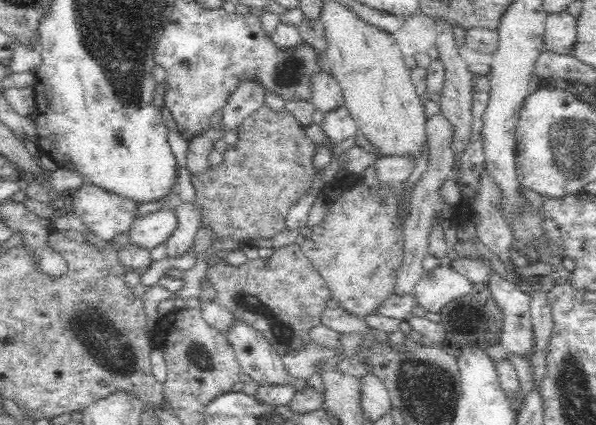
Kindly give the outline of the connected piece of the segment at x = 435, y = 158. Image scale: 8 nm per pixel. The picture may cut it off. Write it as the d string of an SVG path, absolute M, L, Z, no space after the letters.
M443 111L427 117L426 143L427 150L429 151L427 152L427 154L429 154L429 158L427 158L429 162L427 162L427 168L425 168L420 179L414 184L415 187L409 191L409 212L407 212L401 228L404 244L403 258L397 271L397 280L395 283L395 294L399 296L403 296L403 294L412 295L414 286L424 273L422 262L428 255L428 236L432 228L433 216L437 215L437 212L445 217L451 214L451 208L453 208L453 206L442 201L438 195L443 182L452 178L456 153L454 152L451 140L453 140L453 123L447 119Z

